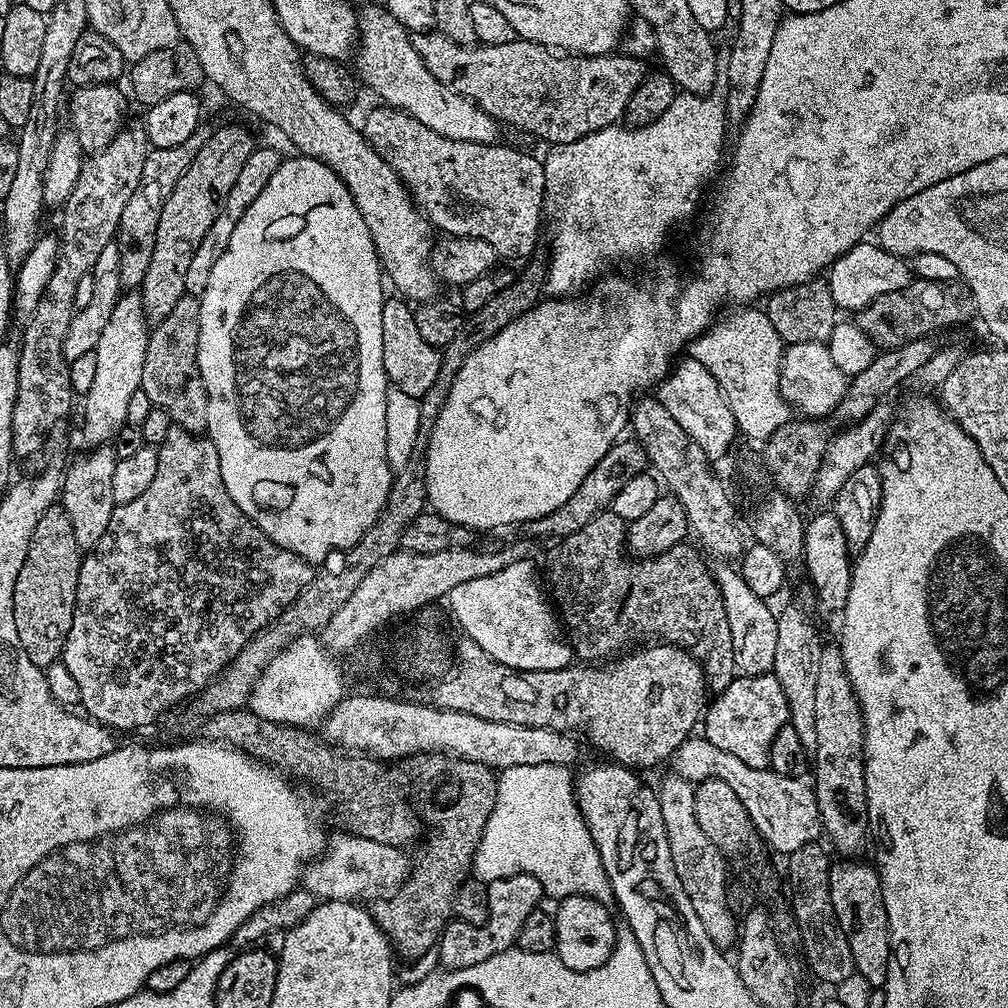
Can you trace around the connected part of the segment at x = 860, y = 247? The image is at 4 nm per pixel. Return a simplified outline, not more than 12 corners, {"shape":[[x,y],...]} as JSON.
{"shape":[[863,240],[832,264],[828,288],[841,311],[908,286],[903,257]]}

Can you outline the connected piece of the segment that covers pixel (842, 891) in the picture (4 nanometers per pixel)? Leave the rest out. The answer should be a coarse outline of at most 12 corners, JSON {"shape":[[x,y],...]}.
{"shape":[[828,870],[830,902],[856,972],[883,989],[892,961],[879,871]]}

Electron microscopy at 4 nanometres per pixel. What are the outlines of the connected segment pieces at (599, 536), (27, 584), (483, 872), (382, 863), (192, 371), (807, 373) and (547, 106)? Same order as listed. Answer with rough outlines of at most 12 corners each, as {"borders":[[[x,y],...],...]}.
{"borders":[[[611,510],[542,572],[573,653],[643,636],[684,648],[713,693],[738,675],[701,549],[624,557]],[[64,507],[34,526],[14,626],[34,666],[63,657],[82,550]],[[562,764],[499,773],[476,877],[613,899]],[[338,832],[302,876],[320,900],[387,900],[403,849]],[[200,297],[148,336],[140,389],[173,425],[208,431]],[[827,344],[785,347],[780,393],[801,417],[831,417],[850,377]],[[412,44],[442,86],[549,145],[613,127],[639,56]]]}

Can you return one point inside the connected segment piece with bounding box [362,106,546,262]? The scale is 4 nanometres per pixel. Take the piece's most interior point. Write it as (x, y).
(487, 191)

